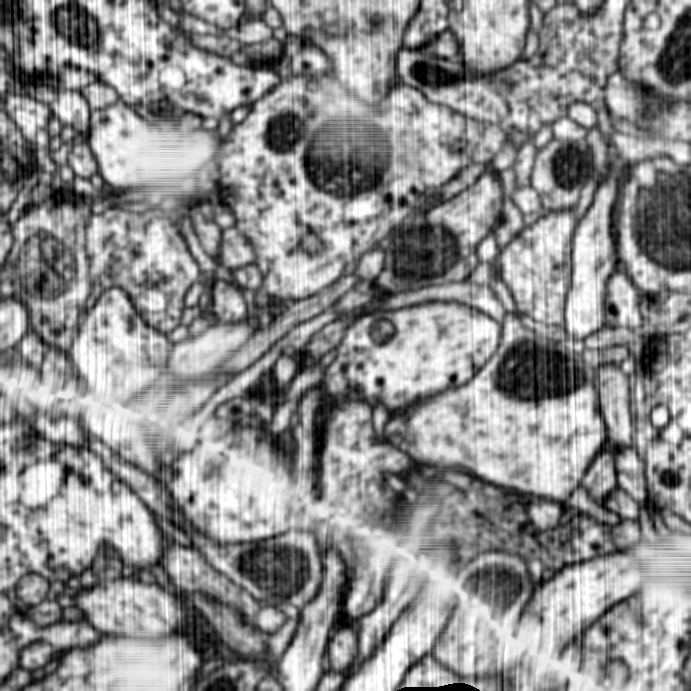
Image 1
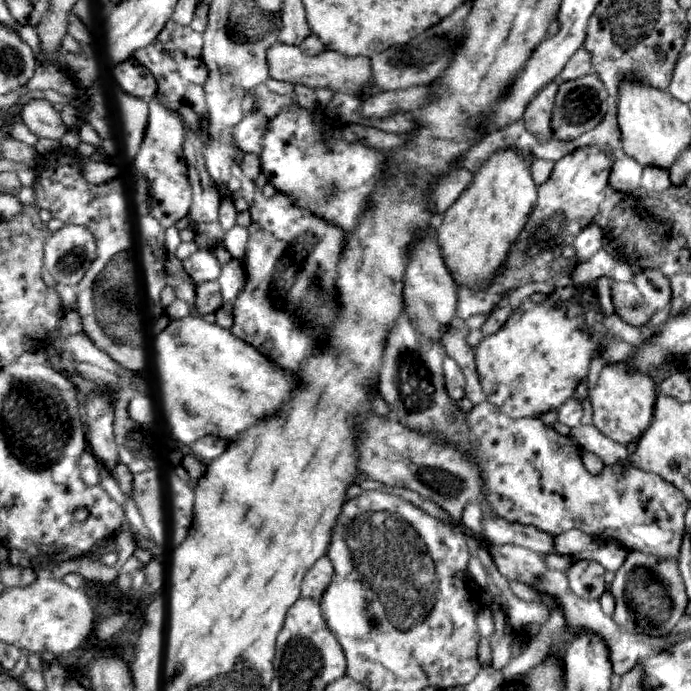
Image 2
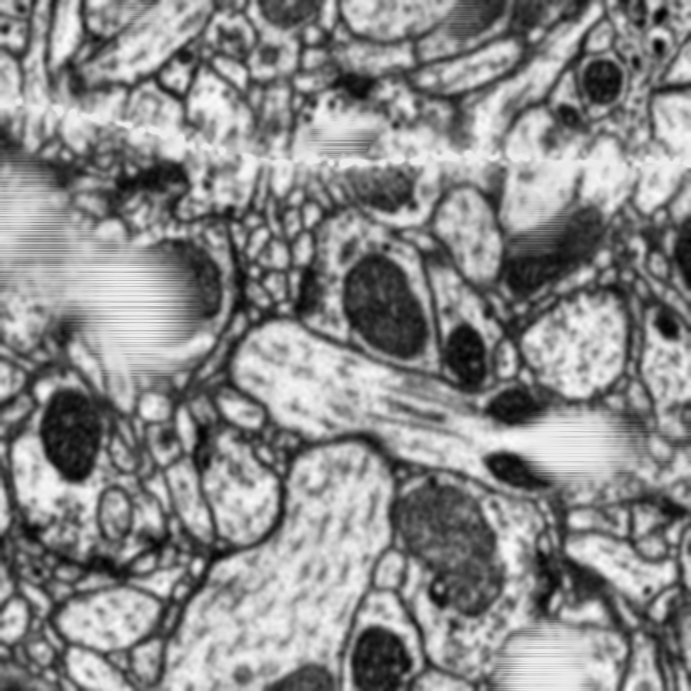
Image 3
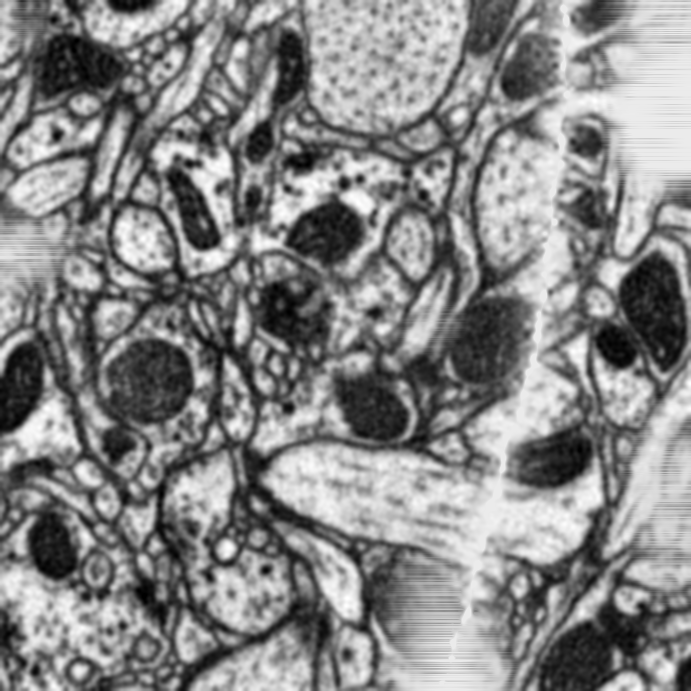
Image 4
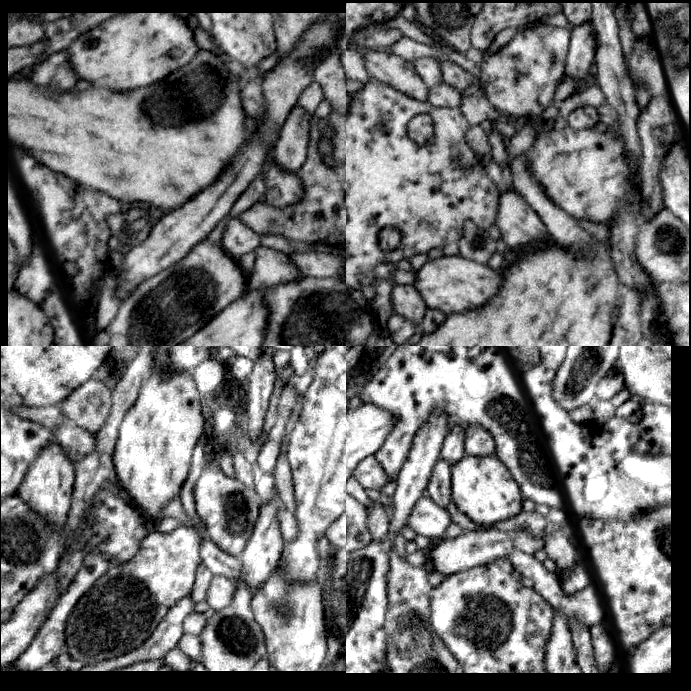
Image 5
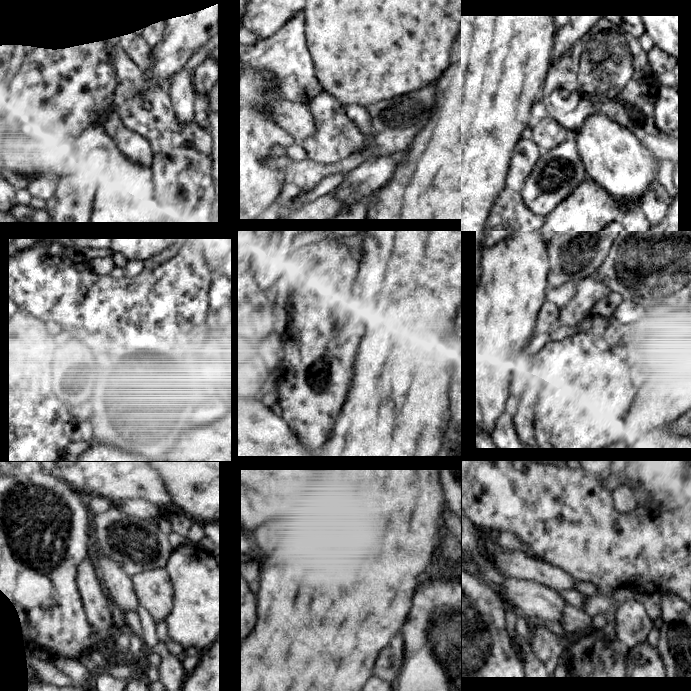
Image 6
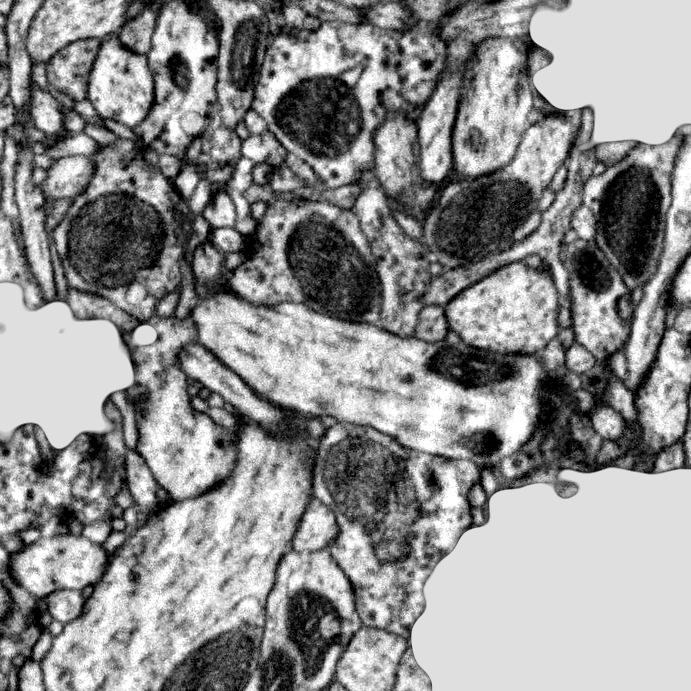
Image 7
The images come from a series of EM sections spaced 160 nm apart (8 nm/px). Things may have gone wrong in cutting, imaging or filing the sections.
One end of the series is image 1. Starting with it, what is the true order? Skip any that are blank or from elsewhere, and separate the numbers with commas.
1, 5, 4, 7, 3, 2, 6

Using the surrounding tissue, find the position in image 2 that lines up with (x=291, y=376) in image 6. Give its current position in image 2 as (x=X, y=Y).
(x=248, y=298)

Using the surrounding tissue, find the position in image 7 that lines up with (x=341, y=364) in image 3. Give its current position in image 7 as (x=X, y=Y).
(x=278, y=317)

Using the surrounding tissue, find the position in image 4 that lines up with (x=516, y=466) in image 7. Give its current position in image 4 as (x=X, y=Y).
(x=563, y=558)

